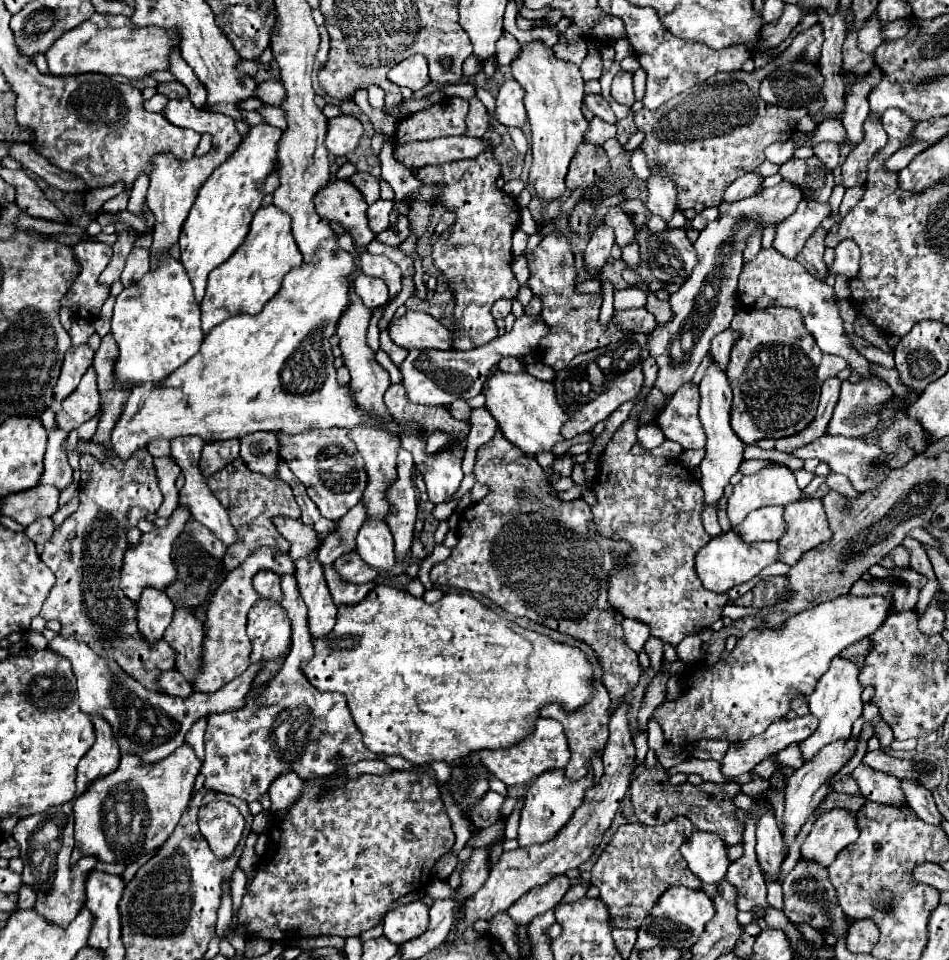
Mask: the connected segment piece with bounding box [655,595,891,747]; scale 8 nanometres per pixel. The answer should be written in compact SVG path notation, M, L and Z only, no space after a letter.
M841 595L837 599L819 603L817 607L803 611L787 621L783 629L753 629L741 637L733 651L723 651L719 663L711 669L701 671L699 665L693 665L693 671L687 677L687 691L675 701L663 703L655 709L655 719L663 729L665 741L673 745L693 745L699 739L725 739L729 743L747 741L763 733L773 721L783 719L789 713L789 703L797 695L809 697L815 689L817 679L829 669L829 663L849 645L869 637L883 625L891 613L891 599L887 597L853 597Z

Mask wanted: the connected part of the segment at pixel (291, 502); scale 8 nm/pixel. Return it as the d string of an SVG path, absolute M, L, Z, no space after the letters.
M239 458L229 463L225 469L211 475L207 485L213 491L213 495L219 499L219 503L229 511L231 525L237 529L237 535L239 535L239 541L227 549L227 555L223 559L223 565L227 571L233 571L255 549L259 549L263 545L277 547L281 553L289 551L289 543L279 535L279 531L275 529L275 525L271 521L275 515L287 515L293 519L299 519L299 515L301 515L301 509L293 497L293 491L285 481L267 479L261 473L253 473Z

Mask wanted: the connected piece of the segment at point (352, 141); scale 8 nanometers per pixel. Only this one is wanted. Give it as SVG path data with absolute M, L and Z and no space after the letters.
M339 115L329 119L325 147L329 149L331 155L347 155L357 147L361 135L363 135L363 125L359 123L357 117Z

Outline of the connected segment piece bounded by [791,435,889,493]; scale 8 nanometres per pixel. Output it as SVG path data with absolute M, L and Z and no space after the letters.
M823 435L823 437L819 437L817 441L813 441L811 445L805 445L805 447L799 447L799 449L795 449L793 453L791 453L793 457L799 457L799 459L821 459L821 461L825 461L825 463L829 463L829 467L831 467L831 471L833 473L843 473L843 475L847 475L849 477L849 481L851 481L851 485L857 489L857 491L861 491L861 493L865 493L867 489L871 489L871 487L875 487L879 481L883 481L883 477L887 477L887 473L889 473L889 469L877 469L875 467L875 473L871 473L871 475L875 475L875 477L867 477L867 469L869 469L869 463L875 459L875 457L879 457L881 455L881 447L879 445L867 445L863 439L847 439L847 437L841 437L841 435L837 435L837 437L833 437L833 435Z

